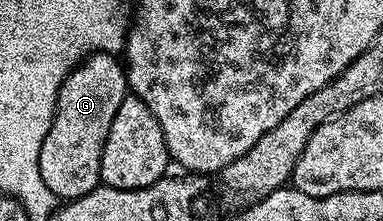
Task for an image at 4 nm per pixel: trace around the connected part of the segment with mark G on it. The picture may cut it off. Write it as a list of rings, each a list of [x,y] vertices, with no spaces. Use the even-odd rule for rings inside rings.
[[[96,52],[78,64],[59,87],[55,117],[45,142],[41,142],[39,165],[41,178],[49,190],[63,202],[76,200],[100,187],[101,154],[113,114],[129,94],[127,73],[110,52]]]

